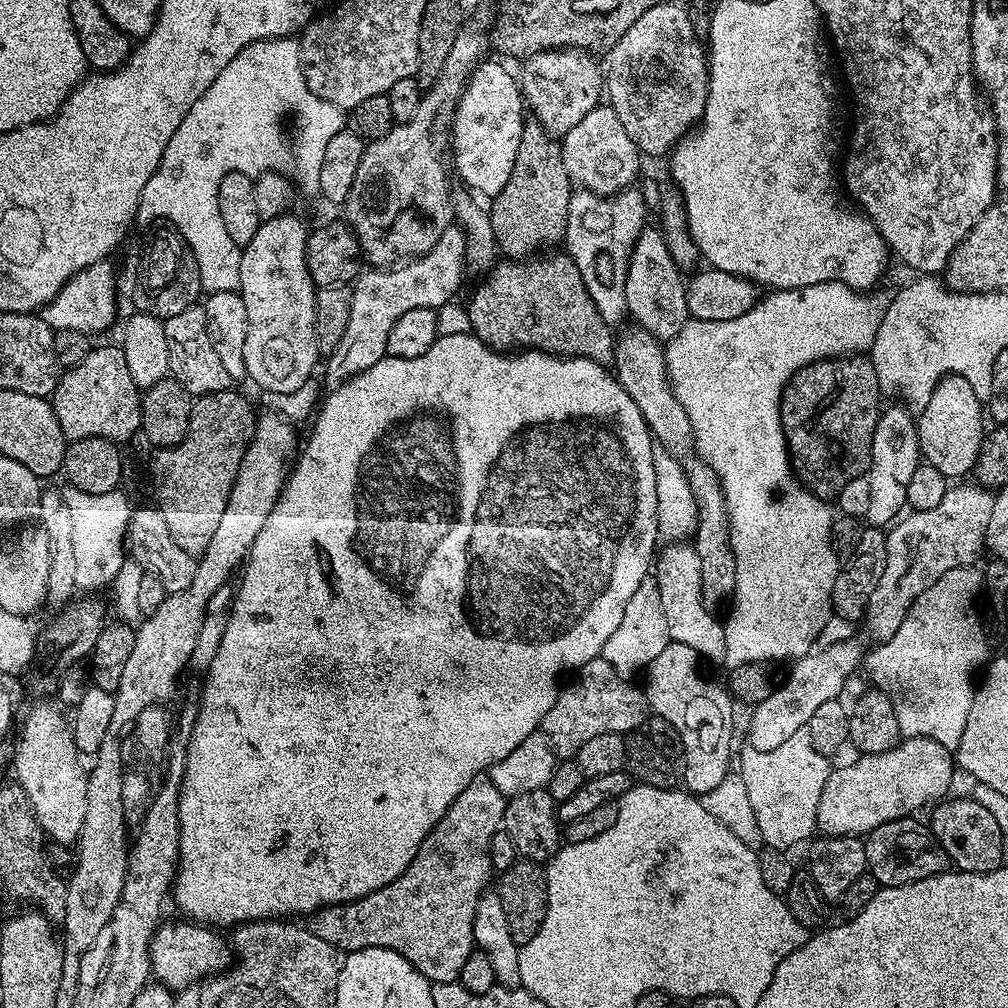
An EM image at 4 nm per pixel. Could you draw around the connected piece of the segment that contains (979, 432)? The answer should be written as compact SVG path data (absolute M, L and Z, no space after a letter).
M955 374L945 376L928 395L923 408L918 412L920 443L927 451L929 448L936 455L930 460L931 467L949 478L967 477L976 465L980 447L985 440L984 420L986 421L985 405L970 382Z

